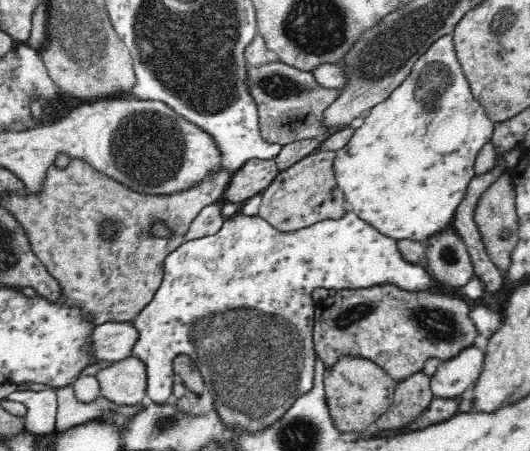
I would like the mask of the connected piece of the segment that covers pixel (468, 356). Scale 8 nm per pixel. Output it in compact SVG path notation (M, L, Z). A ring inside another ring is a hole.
M475 346L463 349L453 358L442 361L437 371L430 377L430 387L437 398L458 398L473 384L477 383L483 371L485 353Z

